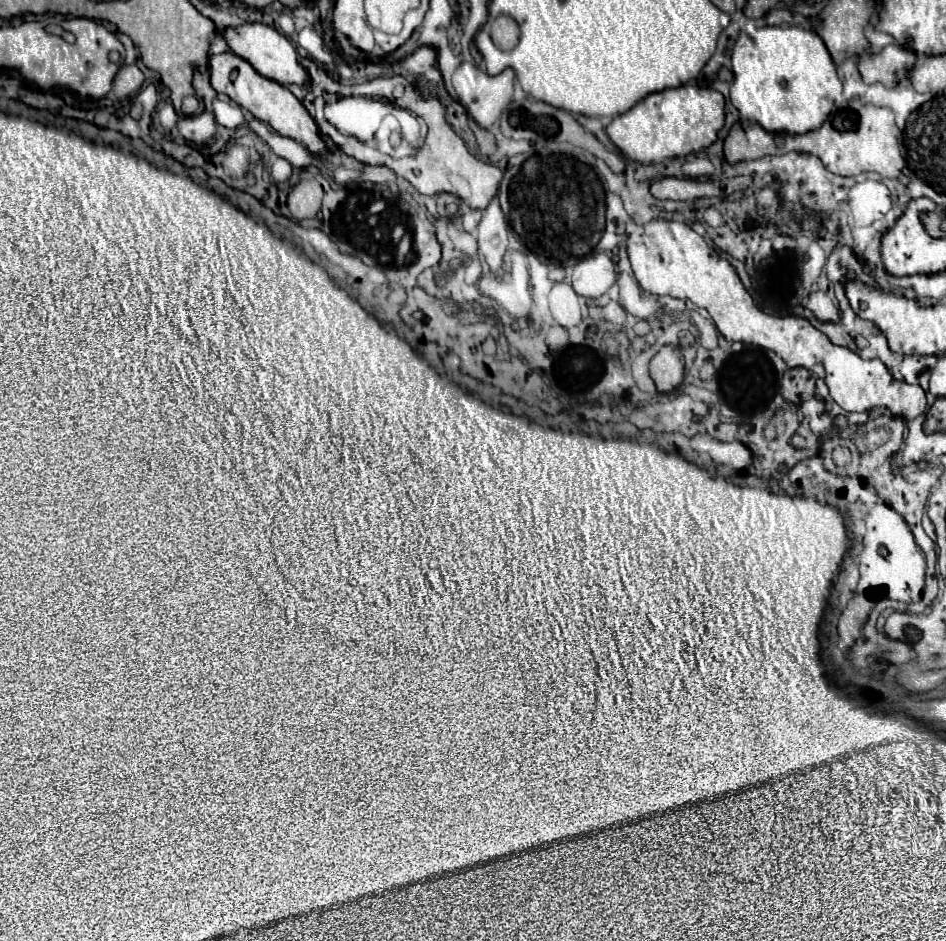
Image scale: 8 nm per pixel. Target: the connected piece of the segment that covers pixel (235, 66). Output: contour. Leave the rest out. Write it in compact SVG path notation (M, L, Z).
M229 51L227 53L221 53L221 55L211 55L209 57L209 73L211 73L211 85L215 87L217 93L229 95L231 101L235 101L239 107L247 109L255 119L269 123L279 135L289 137L289 139L295 139L309 153L313 153L313 155L317 155L321 159L333 153L329 149L327 141L323 139L323 135L319 133L319 127L313 121L313 117L309 115L309 111L305 109L305 105L289 89L285 89L277 81L269 81L269 79L261 77L239 55L231 55Z

